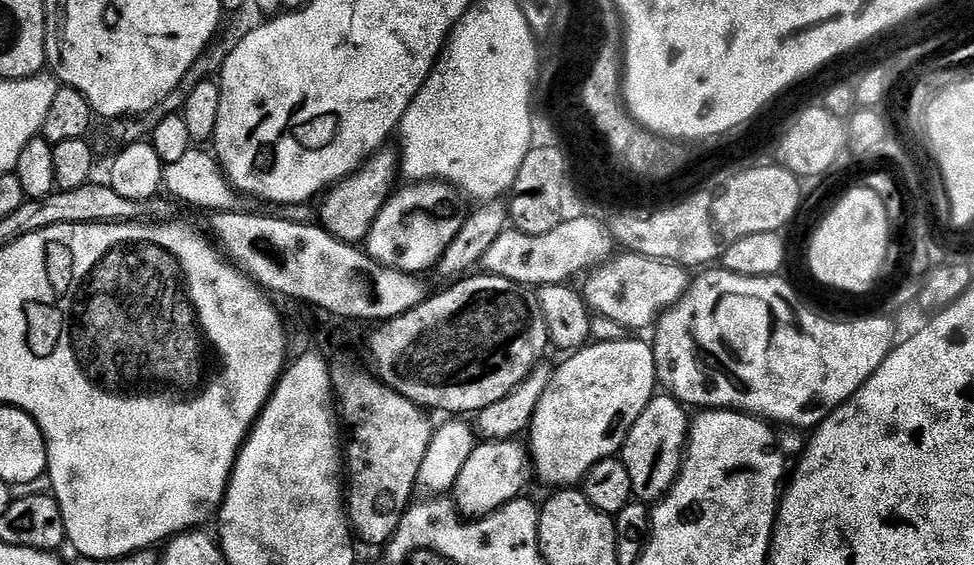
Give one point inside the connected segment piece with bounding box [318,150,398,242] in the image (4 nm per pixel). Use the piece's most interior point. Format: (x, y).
(349, 209)

